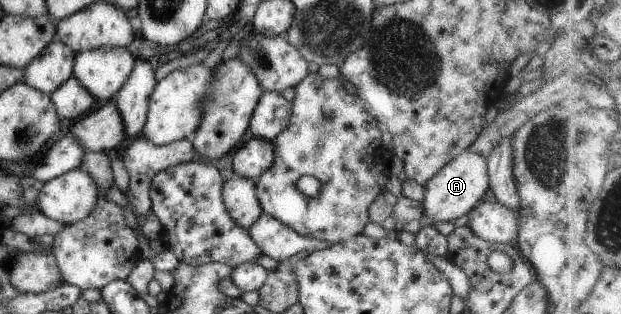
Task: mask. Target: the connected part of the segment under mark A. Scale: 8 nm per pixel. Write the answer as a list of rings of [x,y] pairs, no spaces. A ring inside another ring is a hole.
[[[463,150],[450,162],[447,162],[433,177],[430,177],[423,187],[421,199],[422,215],[429,221],[453,221],[466,214],[478,199],[488,196],[488,173],[486,159],[479,154]]]

